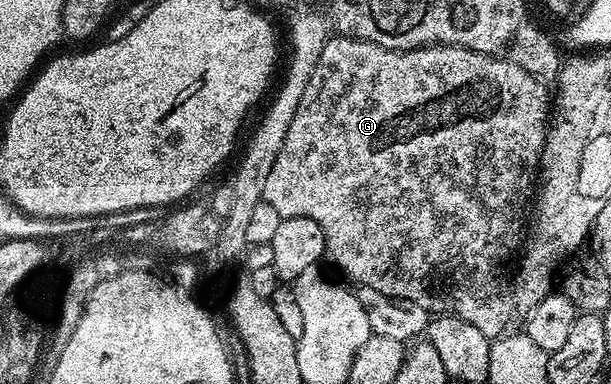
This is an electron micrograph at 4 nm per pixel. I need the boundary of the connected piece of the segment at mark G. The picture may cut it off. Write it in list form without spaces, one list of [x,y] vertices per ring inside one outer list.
[[[337,34],[329,38],[310,81],[306,81],[302,101],[298,101],[298,109],[294,109],[294,121],[290,121],[290,129],[286,129],[286,141],[282,141],[278,161],[274,161],[270,177],[266,177],[263,202],[274,205],[281,219],[310,217],[318,221],[318,225],[322,225],[327,258],[332,258],[333,265],[342,274],[349,275],[356,285],[415,301],[432,315],[462,317],[462,321],[470,321],[470,325],[475,325],[491,341],[509,330],[508,322],[514,312],[514,279],[510,271],[508,275],[508,266],[511,263],[513,266],[526,239],[524,218],[530,215],[534,184],[541,170],[540,158],[548,142],[549,126],[549,88],[509,59],[483,55],[481,51],[455,45],[429,45],[415,47],[413,51],[395,51],[365,39]]]

